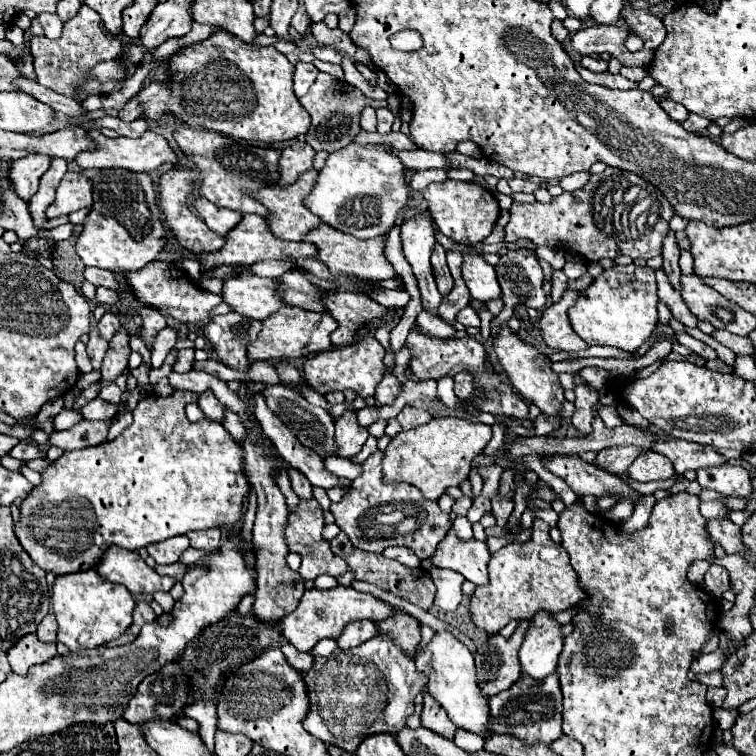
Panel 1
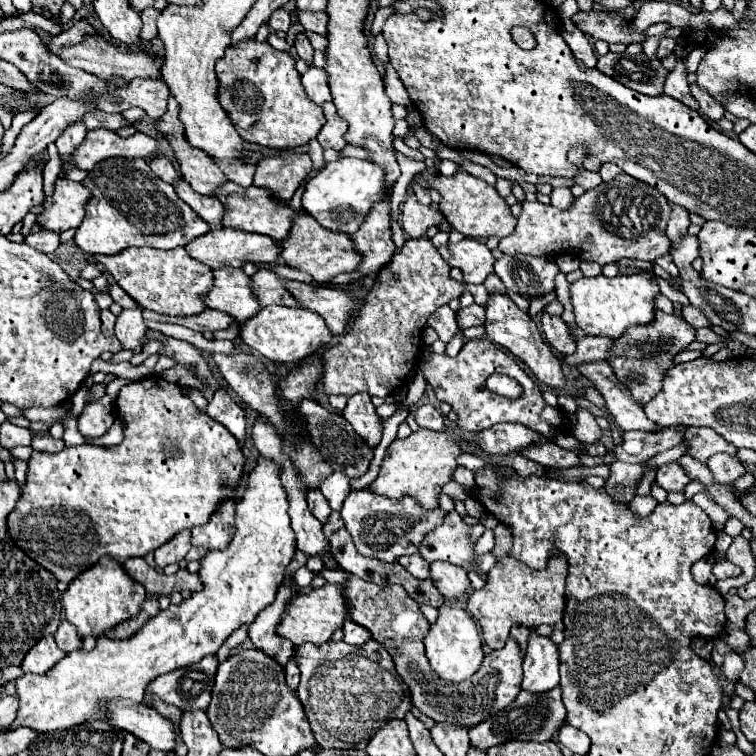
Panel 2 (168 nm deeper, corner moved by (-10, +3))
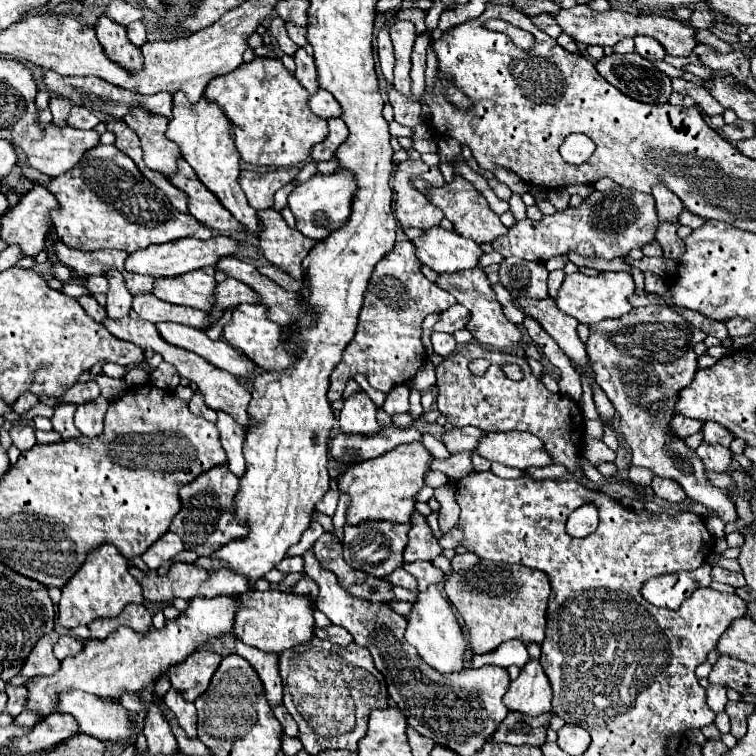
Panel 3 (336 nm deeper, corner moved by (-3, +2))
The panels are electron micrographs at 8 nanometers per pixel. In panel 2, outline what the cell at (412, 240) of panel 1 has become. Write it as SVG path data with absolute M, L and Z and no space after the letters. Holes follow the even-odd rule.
M450 306L438 308L434 314L428 318L428 326L434 328L444 344L448 344L456 334L458 334L458 324L456 324L456 314L450 310Z

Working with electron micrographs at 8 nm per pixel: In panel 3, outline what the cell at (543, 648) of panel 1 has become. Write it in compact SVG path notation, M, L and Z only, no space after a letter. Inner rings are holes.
M529 659L519 677L511 681L503 703L511 711L541 715L551 711L551 685L539 659Z

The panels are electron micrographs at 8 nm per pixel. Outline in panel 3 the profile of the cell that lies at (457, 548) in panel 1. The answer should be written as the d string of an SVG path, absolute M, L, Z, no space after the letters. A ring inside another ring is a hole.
M415 513L411 523L413 523L413 527L409 531L409 543L405 547L403 561L405 563L413 563L413 561L419 561L419 559L433 561L437 555L443 553L439 539L433 535L427 519L421 513Z

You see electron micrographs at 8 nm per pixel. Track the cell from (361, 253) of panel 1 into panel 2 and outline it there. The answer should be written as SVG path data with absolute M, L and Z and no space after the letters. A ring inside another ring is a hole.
M308 214L294 216L288 238L278 240L276 244L282 248L282 258L284 258L284 262L288 266L308 272L316 282L328 282L336 274L354 272L358 260L362 260L358 256L358 252L354 250L348 234L338 234L338 232L322 230L318 226L318 222L314 222L314 218L310 218Z

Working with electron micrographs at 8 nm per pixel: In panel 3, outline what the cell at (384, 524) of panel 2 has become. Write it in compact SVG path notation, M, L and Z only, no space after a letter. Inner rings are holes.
M375 521L375 523L359 523L359 527L343 527L343 559L353 569L363 569L375 577L387 577L393 569L397 569L403 563L403 551L407 545L407 531L411 529L411 523L387 523L387 521Z

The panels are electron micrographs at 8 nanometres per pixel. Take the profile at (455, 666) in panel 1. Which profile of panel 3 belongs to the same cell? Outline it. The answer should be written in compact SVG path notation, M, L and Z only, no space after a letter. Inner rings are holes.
M431 585L427 591L419 593L417 601L413 603L413 611L407 617L409 625L405 631L405 639L417 649L421 659L431 665L433 669L441 673L453 673L461 671L465 667L465 651L467 651L467 639L463 633L463 627L457 621L455 611L451 609L449 601L443 599L439 589Z

